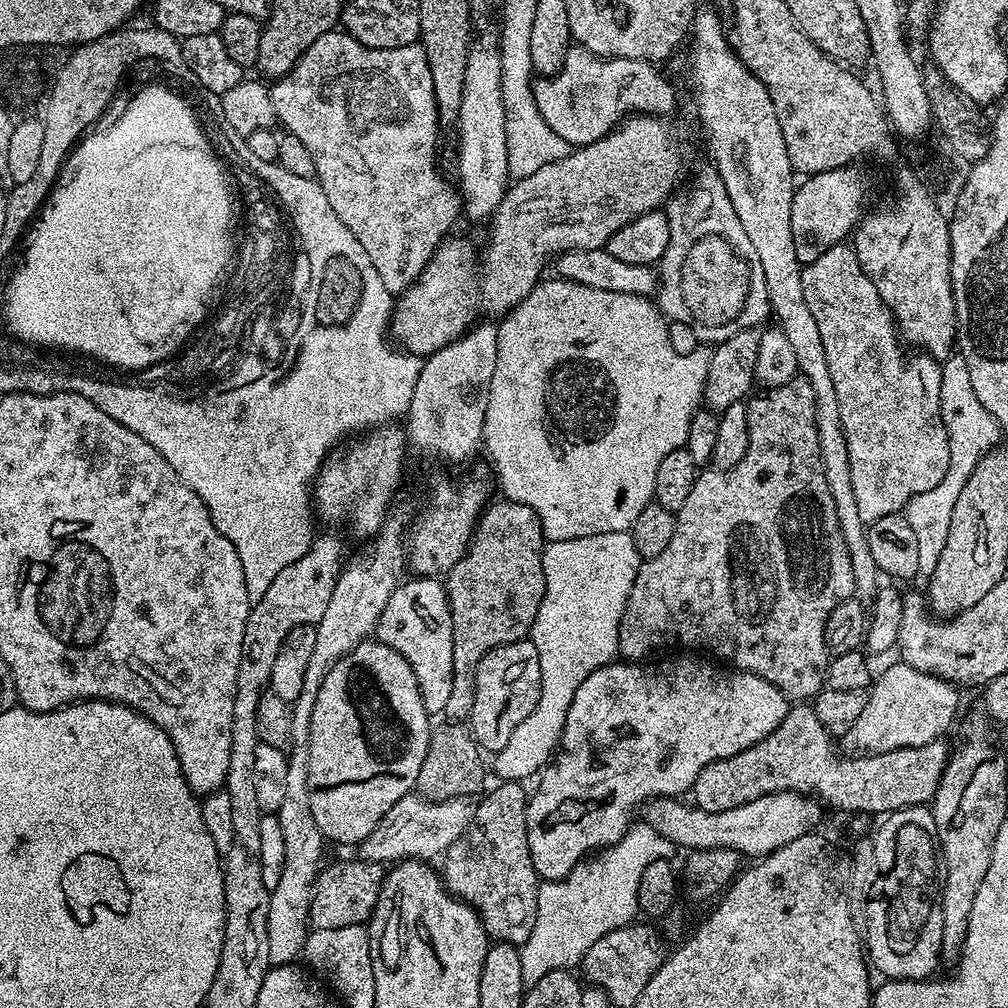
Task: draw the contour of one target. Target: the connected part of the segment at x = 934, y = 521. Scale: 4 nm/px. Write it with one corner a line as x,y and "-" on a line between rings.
953,354
940,364
942,374
942,422
946,426
946,434
950,442
950,466
946,466
946,474
942,474
942,482
934,486
934,490
926,490
926,494
918,494
909,500
906,515
918,541
918,570
920,576
927,578
938,566
938,558
942,558
942,546
946,546
946,538
950,534
950,517
954,515
954,505
958,503
958,494
962,494
962,486
970,474
974,474
974,466
986,453
1001,443
1000,423
978,402
978,394
974,394
974,385
970,383
970,370
966,366
966,358

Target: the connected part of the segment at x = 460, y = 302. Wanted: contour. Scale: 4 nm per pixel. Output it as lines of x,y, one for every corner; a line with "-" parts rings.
629,116
598,142
577,147
569,151
566,158
550,162
542,166
542,170
534,170
534,174
515,181
502,198
496,215
491,217
492,237
484,248
484,257
476,260
475,250
460,240
441,243
415,284
399,293
390,321
391,339
403,351
417,358
427,358
463,336
481,318
507,316
523,302
526,294
530,294
532,287
540,283
540,271
548,259
549,263
557,254
570,250
604,248
622,226
634,222
642,214
657,211
677,191
676,183
684,168
680,140
668,123
659,116

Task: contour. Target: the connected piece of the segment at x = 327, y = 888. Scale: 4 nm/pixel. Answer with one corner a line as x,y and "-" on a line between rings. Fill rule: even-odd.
353,858
321,867
312,891
308,923
315,930
338,930
342,926
367,925
384,886
386,868
369,860

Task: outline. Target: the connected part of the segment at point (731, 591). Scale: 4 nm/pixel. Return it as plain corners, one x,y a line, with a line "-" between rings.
797,374
790,382
765,388
759,394
761,396
753,395
747,401
746,422
750,426
750,446
746,446
746,455
743,456
742,462
725,472
701,471
690,489
686,503
682,505
682,510
675,513
676,525
674,538
670,538
670,546
666,546
662,554
641,563
634,578
633,589
630,590
629,600
626,602
625,612
622,614
622,622
618,626
619,655
628,662
644,662
651,657
648,656
651,652
656,652
659,648
697,648
700,651
697,653
707,654
733,669
749,672
770,682
781,694
787,696
789,701
808,702
825,687
824,675
830,659
826,646
826,618
830,618
830,610
834,610
834,606
857,595
854,566
850,566
850,554
842,538
838,514
834,510
834,497
830,494
830,486
826,486
826,474
822,470
814,386
810,386
810,382
806,382
803,376

